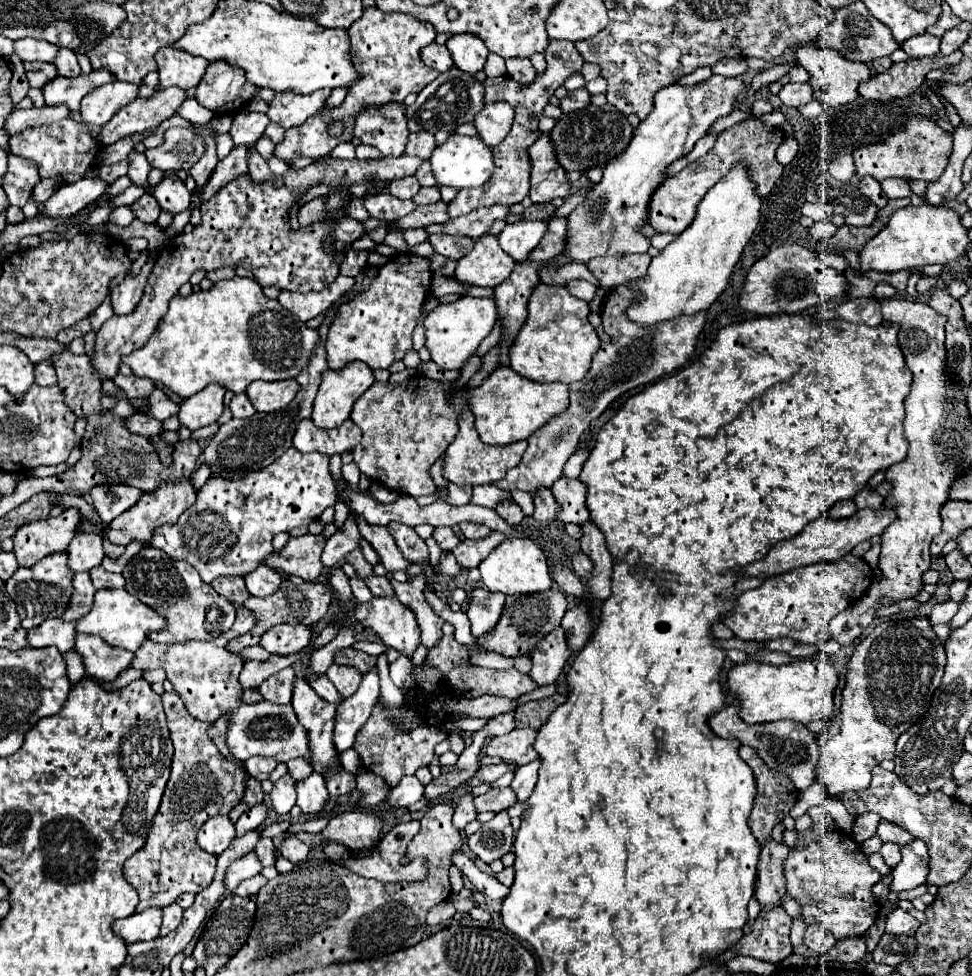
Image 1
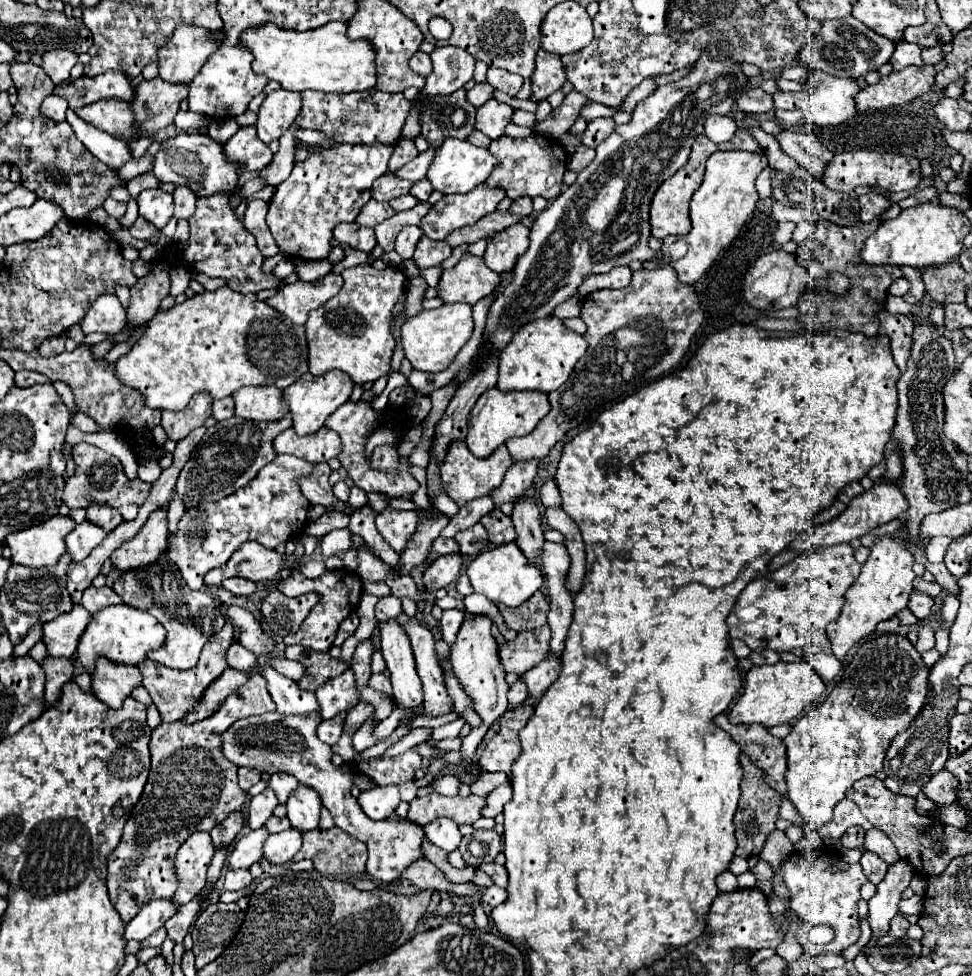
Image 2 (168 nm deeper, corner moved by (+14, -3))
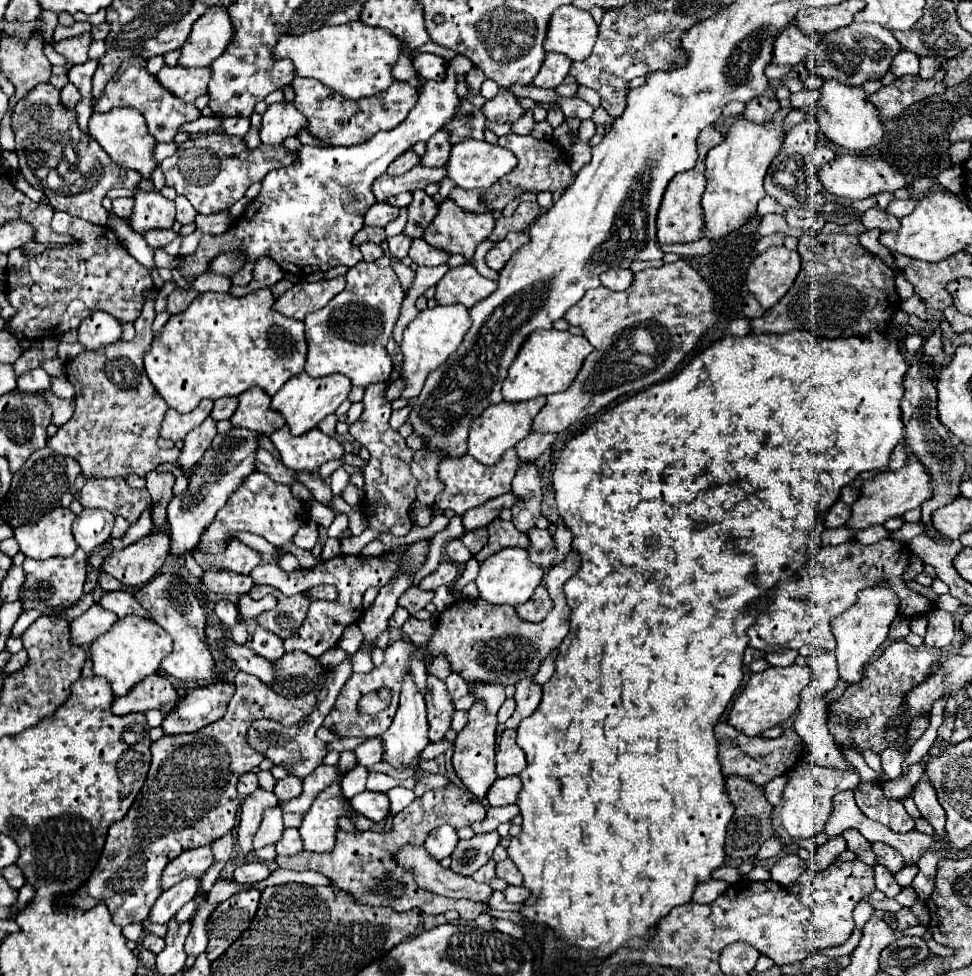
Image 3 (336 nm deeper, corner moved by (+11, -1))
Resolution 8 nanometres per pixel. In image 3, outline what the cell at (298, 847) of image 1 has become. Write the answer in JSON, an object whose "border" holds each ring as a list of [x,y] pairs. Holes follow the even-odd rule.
{"border":[[[286,828],[282,838],[276,842],[276,852],[282,856],[294,856],[302,850],[302,838],[296,828]]]}

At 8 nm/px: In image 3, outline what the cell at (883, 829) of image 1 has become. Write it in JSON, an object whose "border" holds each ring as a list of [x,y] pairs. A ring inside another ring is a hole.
{"border":[[[883,842],[873,843],[872,849],[876,854],[877,863],[886,866],[890,872],[896,874],[904,868],[902,854],[888,844]]]}

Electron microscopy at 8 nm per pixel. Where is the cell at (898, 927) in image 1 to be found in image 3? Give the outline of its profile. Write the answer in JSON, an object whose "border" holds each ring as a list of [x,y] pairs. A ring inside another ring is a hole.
{"border":[[[902,908],[900,912],[896,912],[896,920],[898,920],[898,930],[906,930],[906,928],[918,924],[918,920],[916,920],[916,916],[912,914],[910,908]]]}

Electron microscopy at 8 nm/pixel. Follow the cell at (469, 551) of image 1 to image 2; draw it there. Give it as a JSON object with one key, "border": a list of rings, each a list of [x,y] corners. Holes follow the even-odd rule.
{"border":[[[459,552],[439,556],[431,564],[431,568],[425,572],[425,588],[439,590],[439,588],[445,588],[447,584],[455,582],[459,578],[461,566],[463,566],[463,556]]]}

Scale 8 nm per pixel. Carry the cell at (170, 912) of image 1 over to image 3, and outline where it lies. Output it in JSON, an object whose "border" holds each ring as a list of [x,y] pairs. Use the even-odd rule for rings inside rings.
{"border":[[[148,934],[144,940],[142,940],[142,948],[154,952],[154,954],[160,954],[164,950],[164,940],[160,936],[154,936],[154,934]]]}

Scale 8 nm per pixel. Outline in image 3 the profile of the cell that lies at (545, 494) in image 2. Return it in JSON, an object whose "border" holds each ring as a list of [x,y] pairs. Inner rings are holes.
{"border":[[[560,522],[560,524],[558,524],[558,528],[556,528],[554,540],[556,540],[556,548],[558,548],[558,552],[556,552],[554,560],[552,560],[552,564],[556,566],[556,564],[560,564],[560,562],[564,562],[564,560],[566,560],[564,556],[570,552],[570,544],[572,544],[572,534],[568,532],[568,528],[564,528],[564,526],[562,526],[562,522]]]}

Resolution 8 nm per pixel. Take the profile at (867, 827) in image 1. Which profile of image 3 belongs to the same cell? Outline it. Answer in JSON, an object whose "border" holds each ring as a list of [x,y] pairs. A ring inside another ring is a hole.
{"border":[[[846,830],[842,836],[844,836],[846,842],[848,842],[848,850],[854,852],[858,860],[862,860],[862,862],[868,864],[868,866],[874,866],[874,864],[876,864],[876,854],[872,852],[870,842],[868,842],[860,832],[856,832],[856,830]]]}

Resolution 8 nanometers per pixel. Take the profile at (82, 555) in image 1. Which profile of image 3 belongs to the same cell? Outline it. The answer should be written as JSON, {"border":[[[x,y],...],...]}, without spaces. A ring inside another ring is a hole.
{"border":[[[84,510],[80,516],[76,516],[72,524],[72,532],[76,538],[76,544],[84,548],[84,552],[90,552],[92,548],[104,544],[110,538],[114,526],[114,516],[104,510]]]}

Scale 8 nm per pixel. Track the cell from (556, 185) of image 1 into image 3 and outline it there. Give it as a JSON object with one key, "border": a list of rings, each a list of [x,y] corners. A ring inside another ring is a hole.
{"border":[[[506,134],[498,140],[500,146],[510,148],[516,158],[518,158],[518,166],[516,172],[510,172],[508,176],[504,176],[504,180],[498,180],[492,188],[484,190],[484,188],[474,188],[474,190],[464,190],[464,188],[452,188],[452,192],[448,194],[448,200],[452,200],[456,206],[460,206],[464,212],[472,212],[472,214],[484,214],[484,212],[498,212],[502,210],[508,202],[512,202],[514,198],[518,198],[522,192],[542,192],[542,190],[550,190],[550,192],[558,192],[562,188],[568,188],[574,182],[574,172],[568,166],[568,154],[566,152],[556,152],[556,148],[552,148],[550,140],[536,140],[532,136],[518,136],[518,134]]]}

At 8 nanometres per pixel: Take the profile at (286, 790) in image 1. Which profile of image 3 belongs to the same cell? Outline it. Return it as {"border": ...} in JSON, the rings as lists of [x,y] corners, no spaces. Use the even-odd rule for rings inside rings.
{"border":[[[258,788],[244,800],[242,810],[240,810],[240,824],[234,836],[240,854],[248,856],[252,852],[252,838],[260,826],[260,816],[264,808],[268,808],[268,804],[278,804],[278,800],[274,792],[268,792],[264,788]]]}

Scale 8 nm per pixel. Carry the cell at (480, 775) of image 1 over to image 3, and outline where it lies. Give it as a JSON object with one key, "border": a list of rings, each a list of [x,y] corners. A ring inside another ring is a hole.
{"border":[[[518,776],[498,778],[496,784],[488,790],[488,804],[490,806],[508,806],[518,802],[518,792],[522,790],[522,782]]]}

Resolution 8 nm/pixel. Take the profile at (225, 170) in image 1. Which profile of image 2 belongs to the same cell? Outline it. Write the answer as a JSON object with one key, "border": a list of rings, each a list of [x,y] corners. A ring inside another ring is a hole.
{"border":[[[255,126],[239,128],[235,136],[225,142],[225,160],[237,166],[237,172],[259,172],[271,162],[273,154],[265,142],[257,138]]]}

